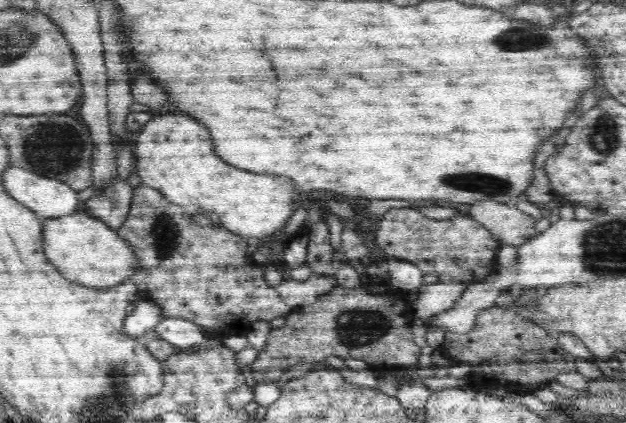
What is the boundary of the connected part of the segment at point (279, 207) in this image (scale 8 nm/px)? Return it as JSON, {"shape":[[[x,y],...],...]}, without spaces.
{"shape":[[[163,115],[163,117],[153,118],[147,121],[132,140],[136,169],[142,183],[146,186],[161,192],[167,201],[185,209],[187,213],[197,213],[199,209],[203,211],[213,211],[219,215],[219,223],[225,229],[231,229],[233,233],[248,238],[265,239],[279,235],[291,215],[296,210],[298,203],[297,189],[295,183],[289,177],[271,177],[271,175],[261,175],[261,173],[247,173],[241,169],[235,169],[231,165],[223,165],[215,153],[211,153],[211,145],[207,145],[207,133],[191,121],[191,117],[179,117],[179,115]]]}

